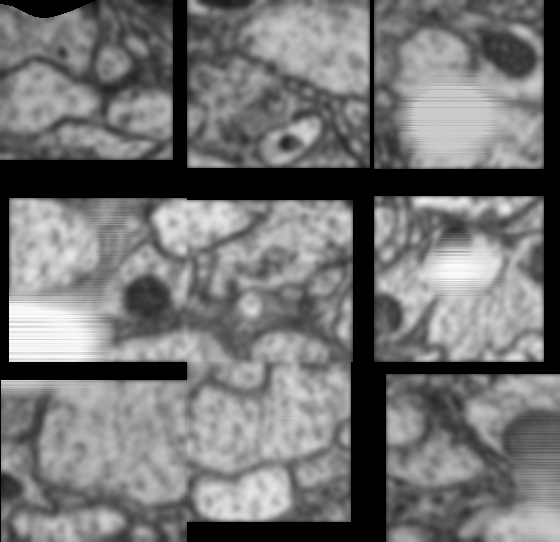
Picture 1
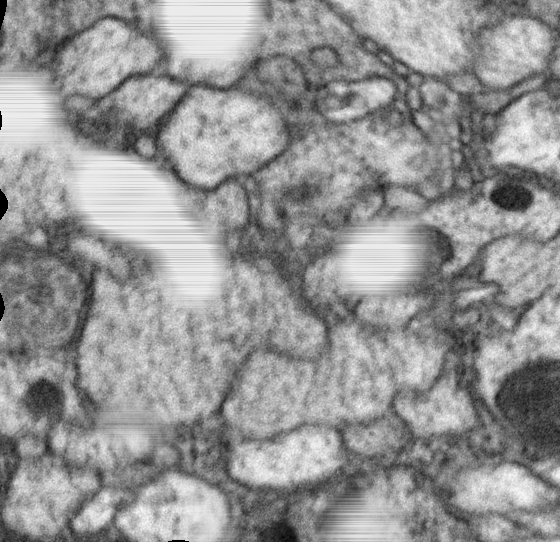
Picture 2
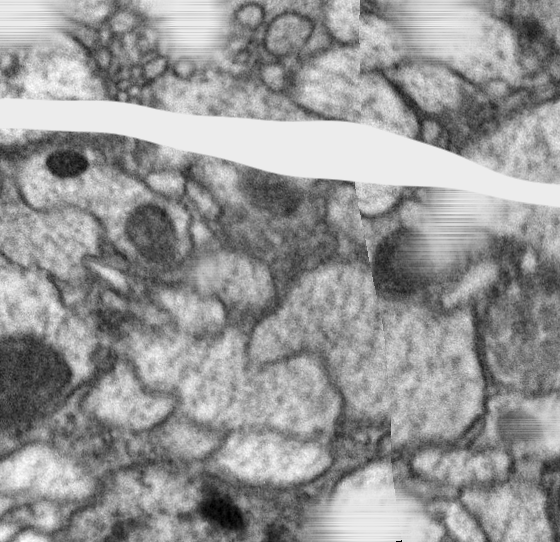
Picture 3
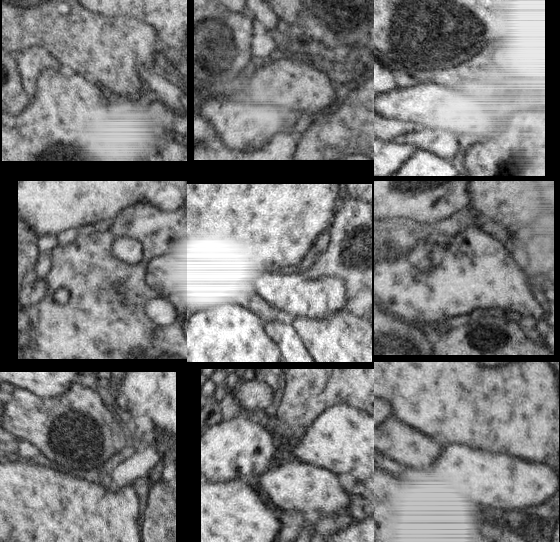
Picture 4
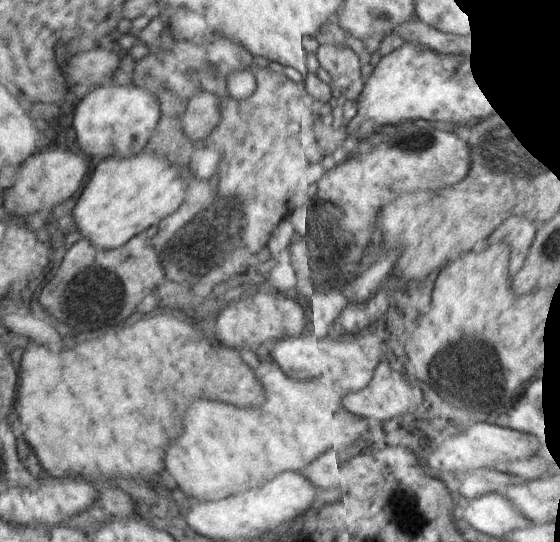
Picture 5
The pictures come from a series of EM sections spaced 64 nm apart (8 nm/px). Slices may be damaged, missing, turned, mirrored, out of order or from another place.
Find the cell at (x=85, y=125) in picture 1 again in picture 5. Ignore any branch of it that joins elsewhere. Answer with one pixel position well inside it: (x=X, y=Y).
(x=48, y=181)

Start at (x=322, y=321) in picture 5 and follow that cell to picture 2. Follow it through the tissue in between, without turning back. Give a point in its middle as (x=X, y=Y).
(x=390, y=313)

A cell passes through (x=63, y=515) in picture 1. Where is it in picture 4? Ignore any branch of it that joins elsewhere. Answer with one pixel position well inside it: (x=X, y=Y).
(x=288, y=292)

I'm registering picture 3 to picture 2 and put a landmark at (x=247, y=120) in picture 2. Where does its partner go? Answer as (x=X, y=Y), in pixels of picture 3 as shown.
(x=324, y=71)

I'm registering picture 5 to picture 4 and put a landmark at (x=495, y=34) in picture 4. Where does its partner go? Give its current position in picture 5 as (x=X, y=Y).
(x=418, y=372)

